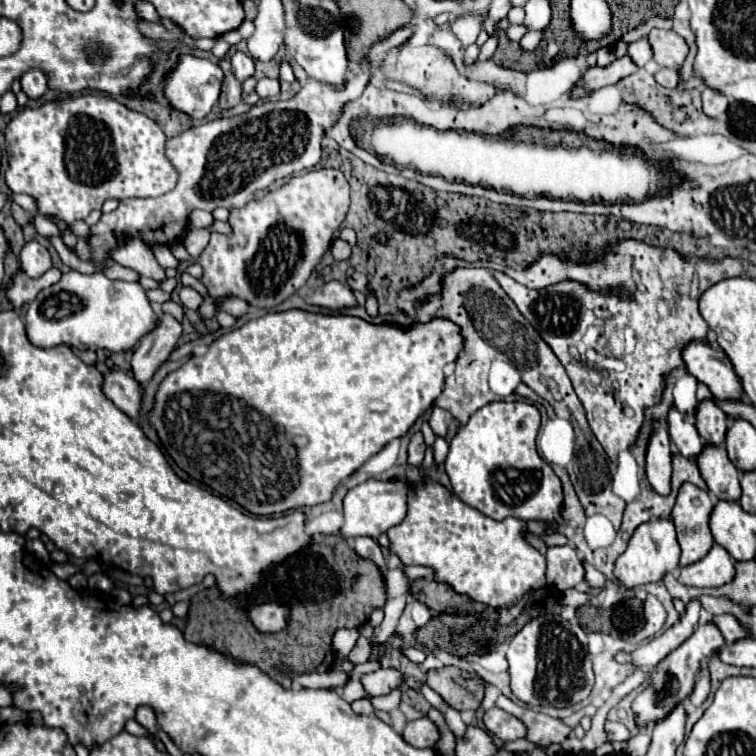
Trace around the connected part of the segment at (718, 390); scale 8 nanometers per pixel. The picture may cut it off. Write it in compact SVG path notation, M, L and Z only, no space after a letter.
M691 340L685 344L683 362L687 372L699 382L707 384L717 400L721 398L741 398L741 382L733 372L729 358L715 350L709 342Z

